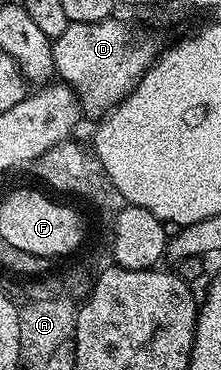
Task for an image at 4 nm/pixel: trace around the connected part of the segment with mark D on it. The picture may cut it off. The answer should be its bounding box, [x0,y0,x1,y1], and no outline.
[52,20,160,119]

